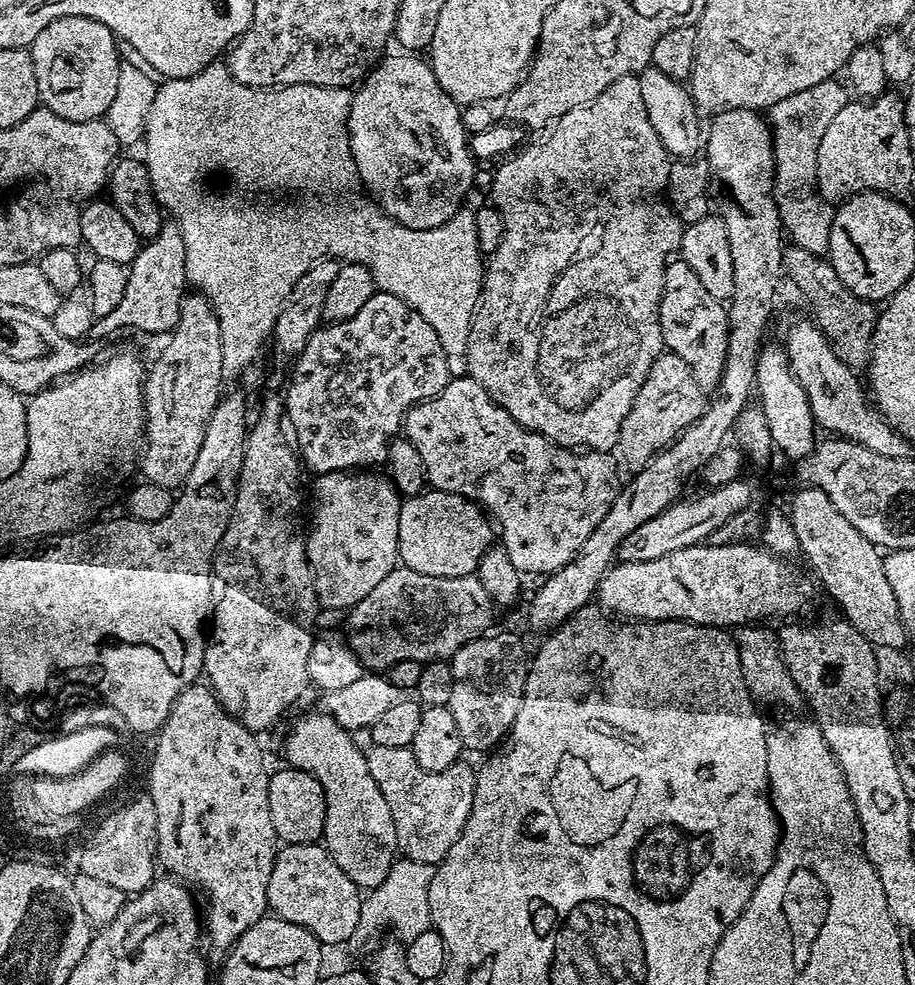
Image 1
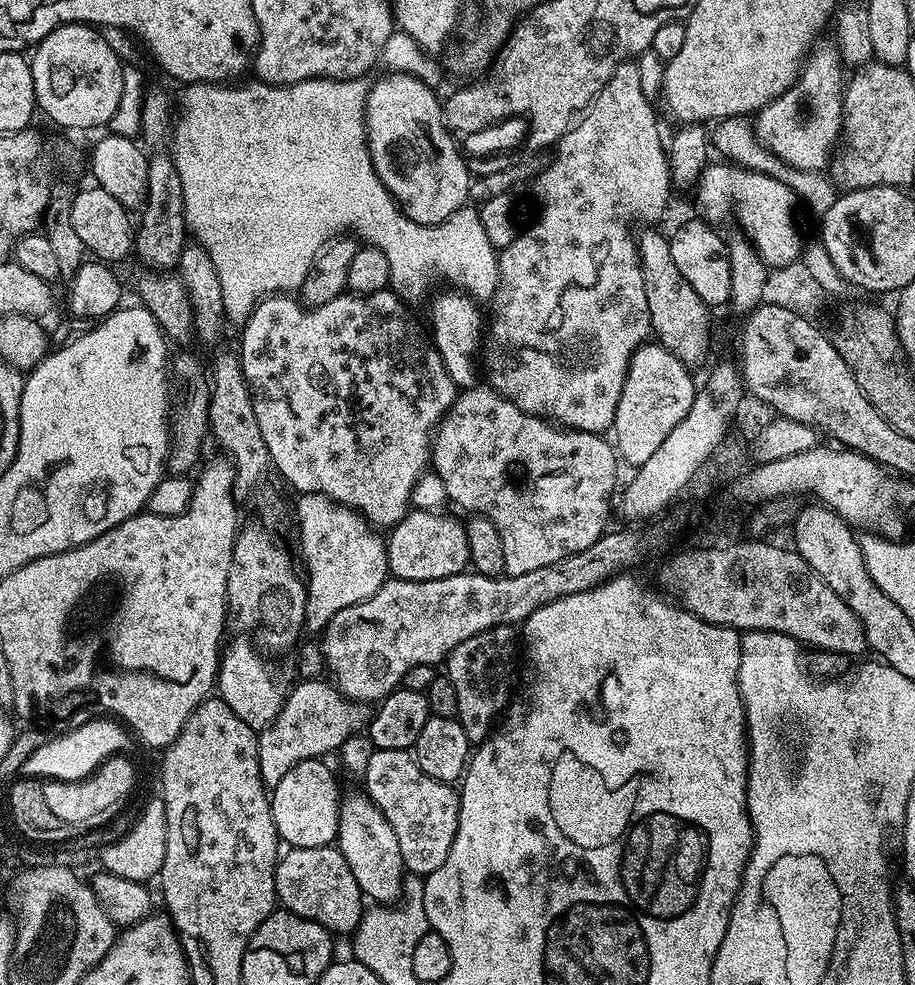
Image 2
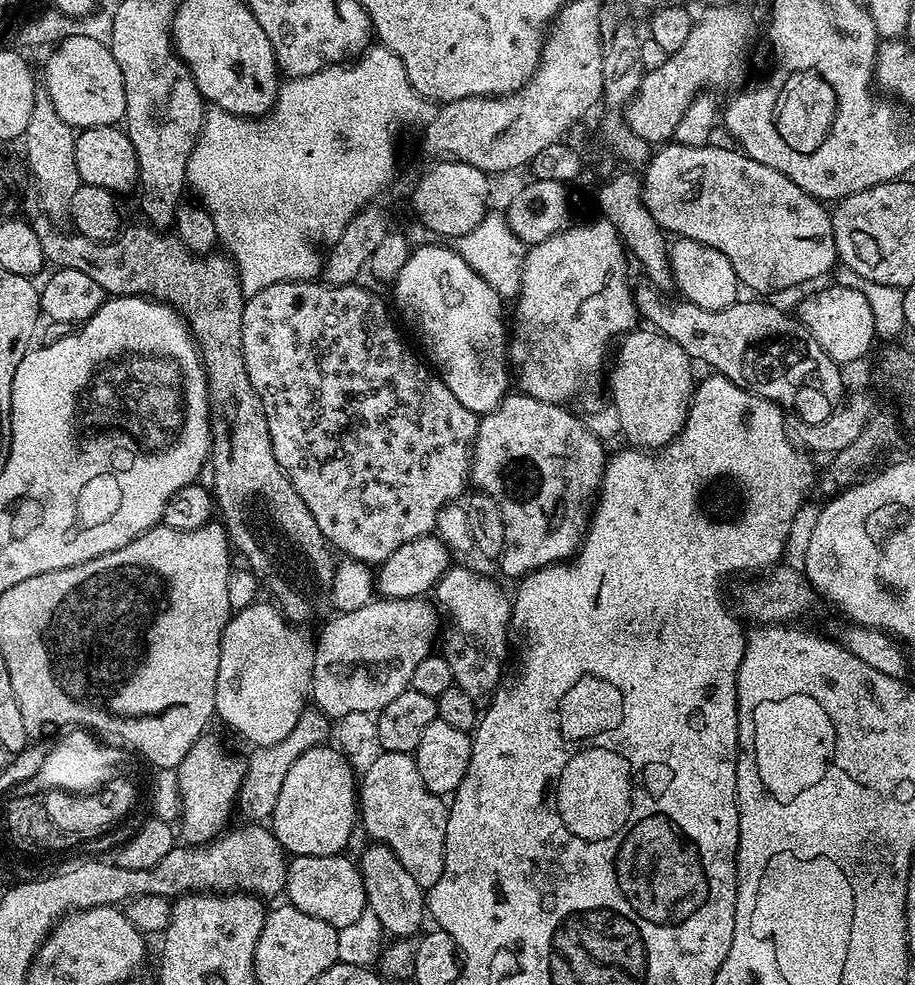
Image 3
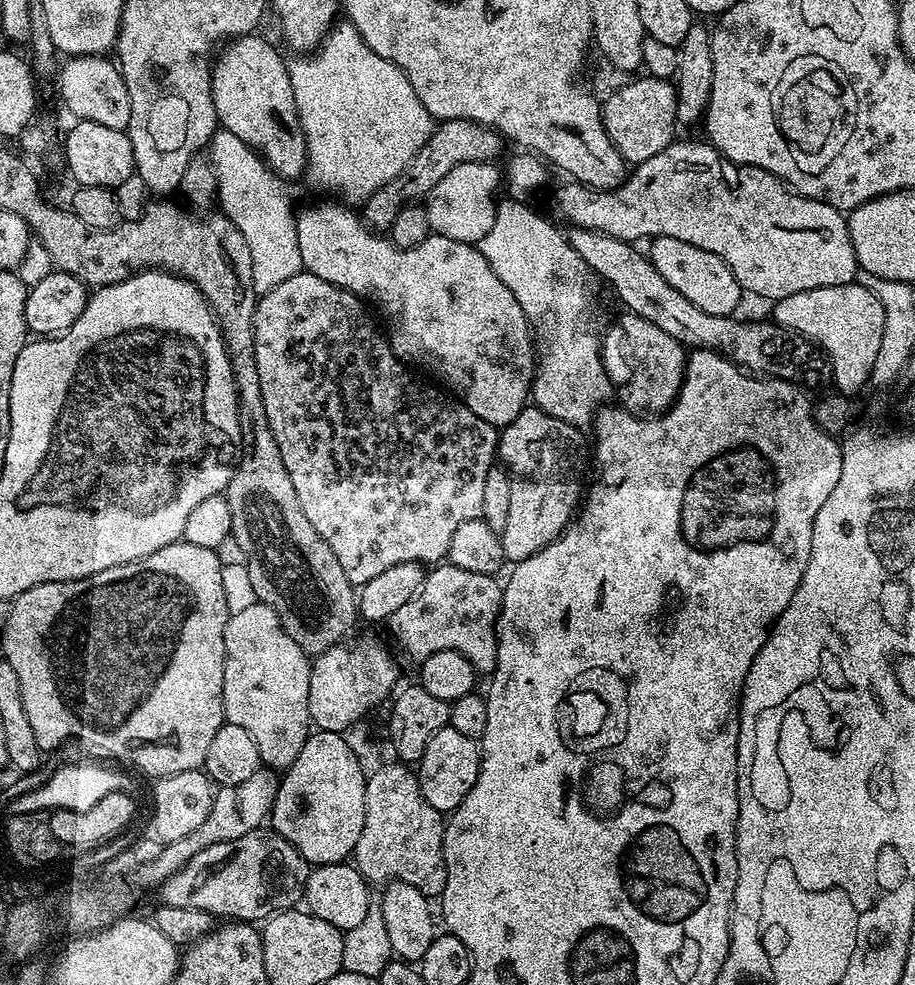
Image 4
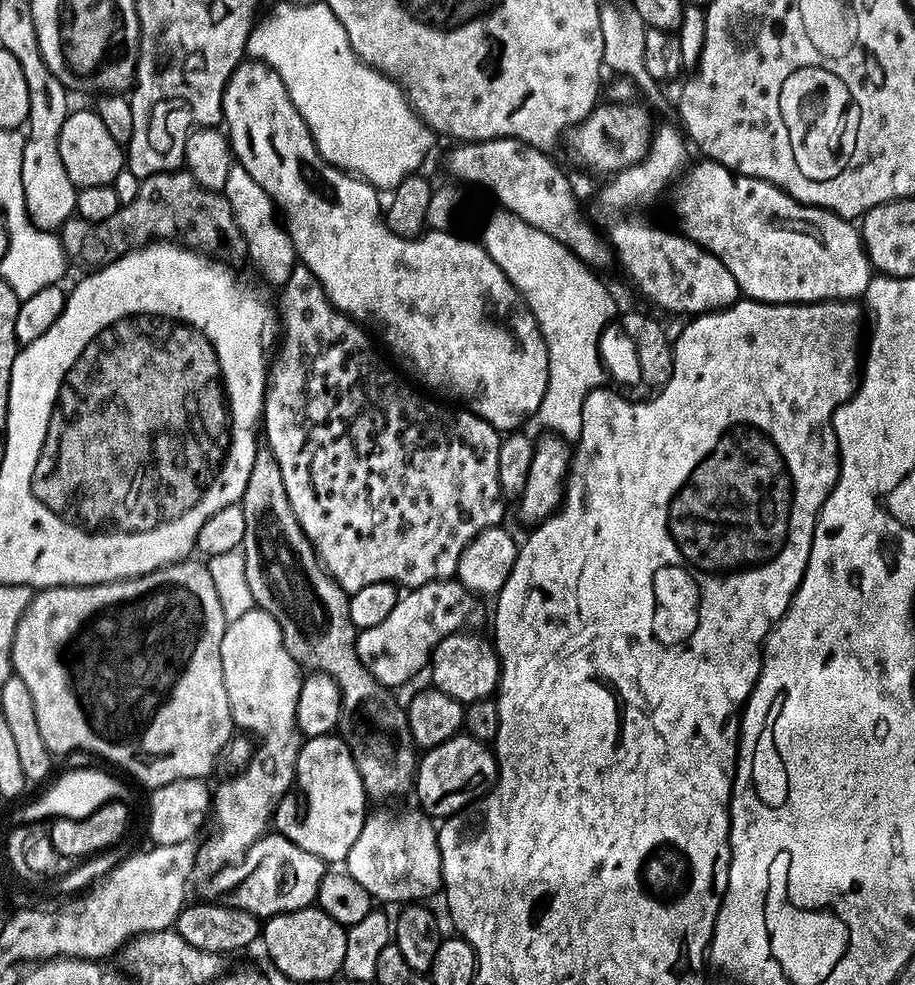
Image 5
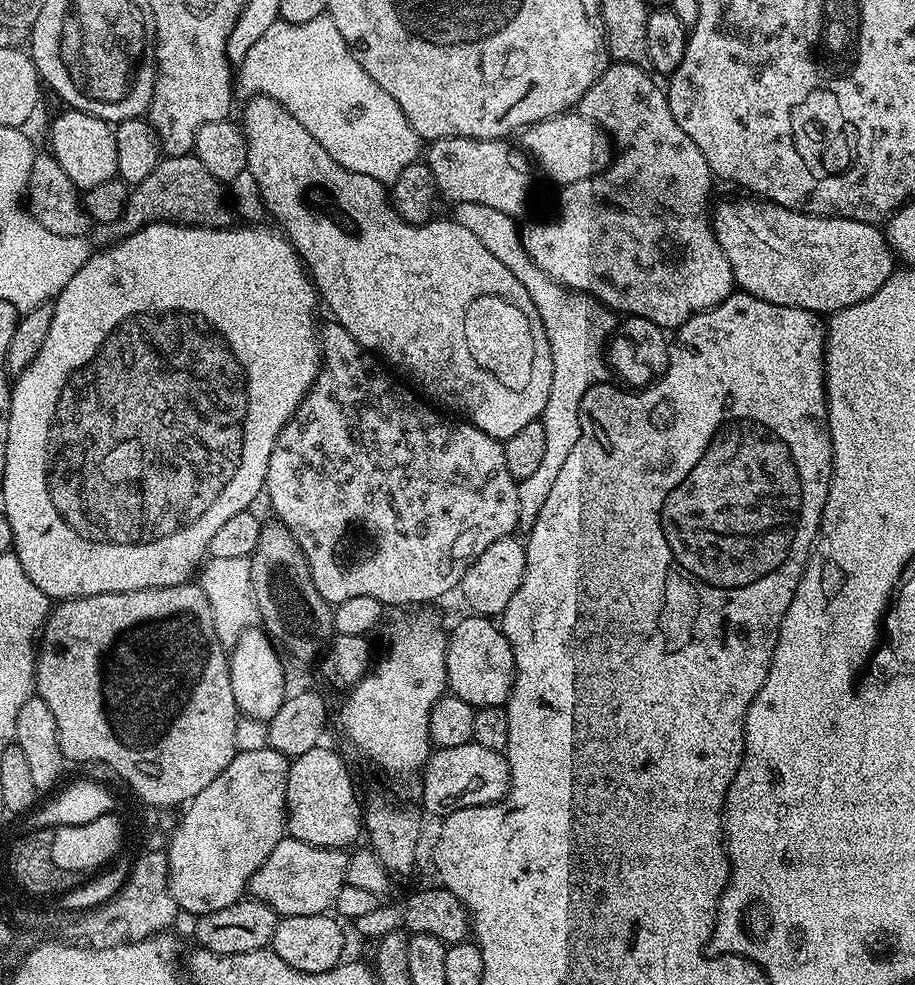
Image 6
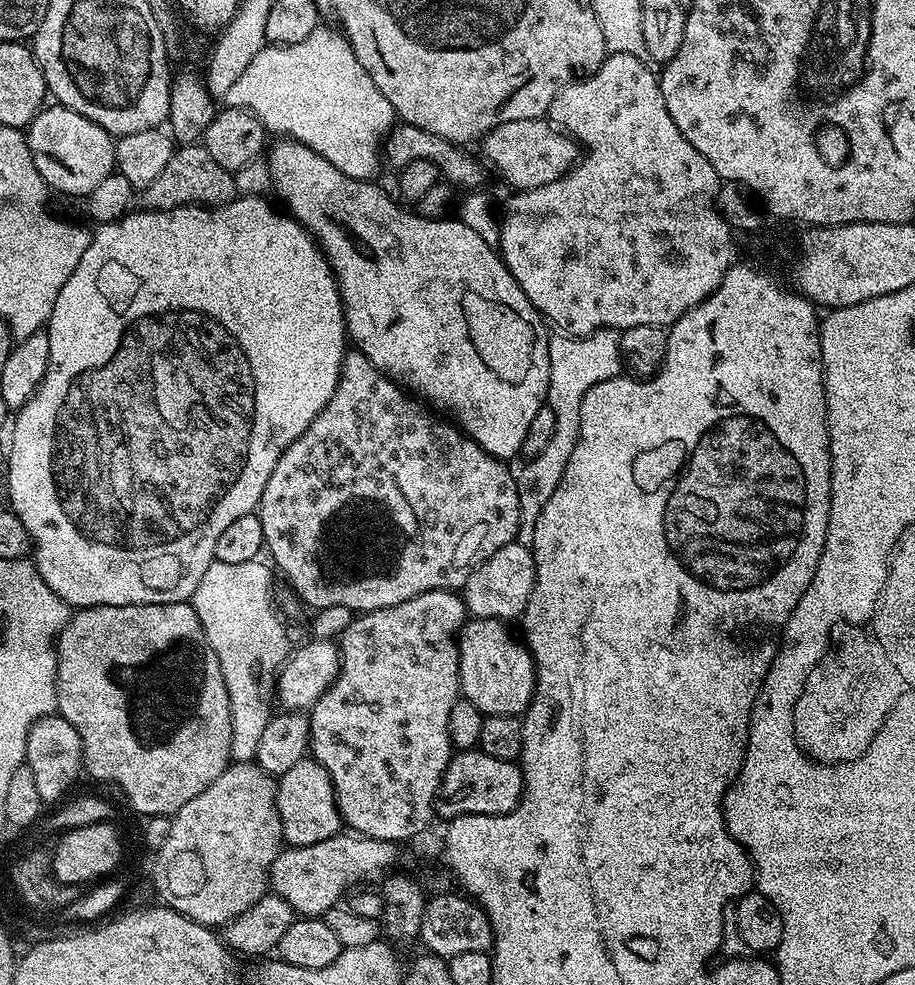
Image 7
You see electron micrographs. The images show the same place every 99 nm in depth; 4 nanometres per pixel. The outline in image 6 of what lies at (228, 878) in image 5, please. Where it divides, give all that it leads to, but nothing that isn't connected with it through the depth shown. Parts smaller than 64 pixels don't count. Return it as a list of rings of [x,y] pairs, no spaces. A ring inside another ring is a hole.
[[[285,838],[270,850],[270,858],[262,862],[262,866],[250,878],[248,892],[260,903],[275,910],[277,917],[305,916],[306,914],[327,913],[336,903],[338,890],[344,885],[346,870],[348,869],[349,853],[343,848],[315,848],[301,840]]]

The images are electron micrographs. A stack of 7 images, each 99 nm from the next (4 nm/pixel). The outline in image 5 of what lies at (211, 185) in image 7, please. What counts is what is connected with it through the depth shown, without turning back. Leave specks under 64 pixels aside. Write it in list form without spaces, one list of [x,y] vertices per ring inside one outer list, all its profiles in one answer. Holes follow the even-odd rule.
[[[187,170],[145,176],[137,184],[140,185],[132,201],[121,203],[114,218],[106,218],[106,222],[73,218],[58,229],[64,253],[75,267],[77,264],[84,268],[80,270],[104,268],[133,248],[153,242],[183,244],[224,262],[245,259],[248,247],[223,192],[206,190]]]

